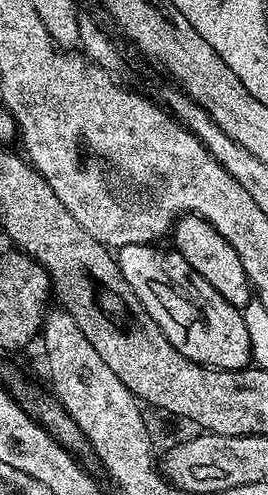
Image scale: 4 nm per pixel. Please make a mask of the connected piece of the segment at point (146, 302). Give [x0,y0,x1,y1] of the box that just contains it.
[117,243,251,368]

